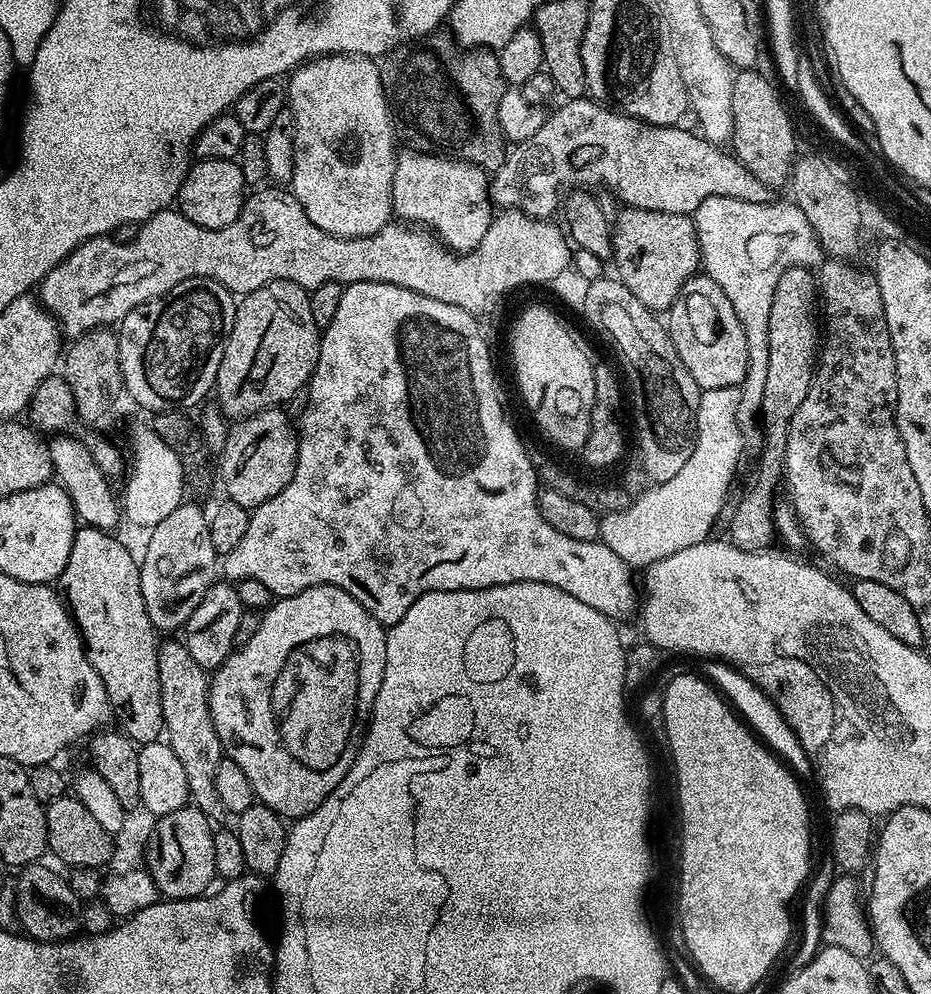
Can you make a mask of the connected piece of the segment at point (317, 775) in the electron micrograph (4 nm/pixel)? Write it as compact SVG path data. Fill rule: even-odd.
M319 584L313 588L307 588L302 590L298 594L293 596L282 596L279 597L275 602L273 602L270 607L261 615L260 625L258 630L254 634L254 638L250 638L250 642L246 642L246 646L241 648L236 648L225 660L220 664L220 667L215 669L211 673L210 683L208 686L208 705L210 706L210 718L214 718L214 730L218 730L218 738L220 739L220 746L223 755L229 760L238 762L238 766L242 769L246 778L250 778L250 786L252 787L253 797L259 803L264 804L270 810L274 810L282 818L299 818L310 814L314 810L318 810L318 806L322 806L322 802L329 796L333 790L338 786L338 782L342 782L342 778L346 778L346 774L350 770L350 766L356 761L356 752L360 748L361 742L364 740L364 733L368 730L368 719L372 716L372 707L374 702L378 698L378 690L382 686L382 674L386 670L386 628L385 625L379 624L375 618L373 618L368 611L364 609L362 605L359 604L354 598L350 598L350 594L346 594L346 590L341 588L335 588L329 584Z

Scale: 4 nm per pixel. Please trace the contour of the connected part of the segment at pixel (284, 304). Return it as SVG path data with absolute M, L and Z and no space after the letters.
M272 280L258 290L243 293L236 306L230 338L224 347L222 366L218 366L216 375L214 400L220 411L228 418L243 418L287 404L299 389L308 387L311 381L320 353L321 335L322 329L314 322L314 314L310 314L308 292L294 282Z

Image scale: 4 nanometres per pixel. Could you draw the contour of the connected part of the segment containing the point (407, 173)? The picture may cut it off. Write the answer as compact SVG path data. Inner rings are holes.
M405 147L396 153L392 210L401 221L427 226L451 251L472 252L486 238L494 219L489 173L468 160Z

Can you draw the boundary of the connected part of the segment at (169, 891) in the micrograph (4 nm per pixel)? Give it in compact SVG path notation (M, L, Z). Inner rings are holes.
M185 806L159 817L149 836L148 845L143 850L143 863L157 884L161 897L190 900L205 895L213 887L212 880L217 879L214 828L208 815L201 808Z

